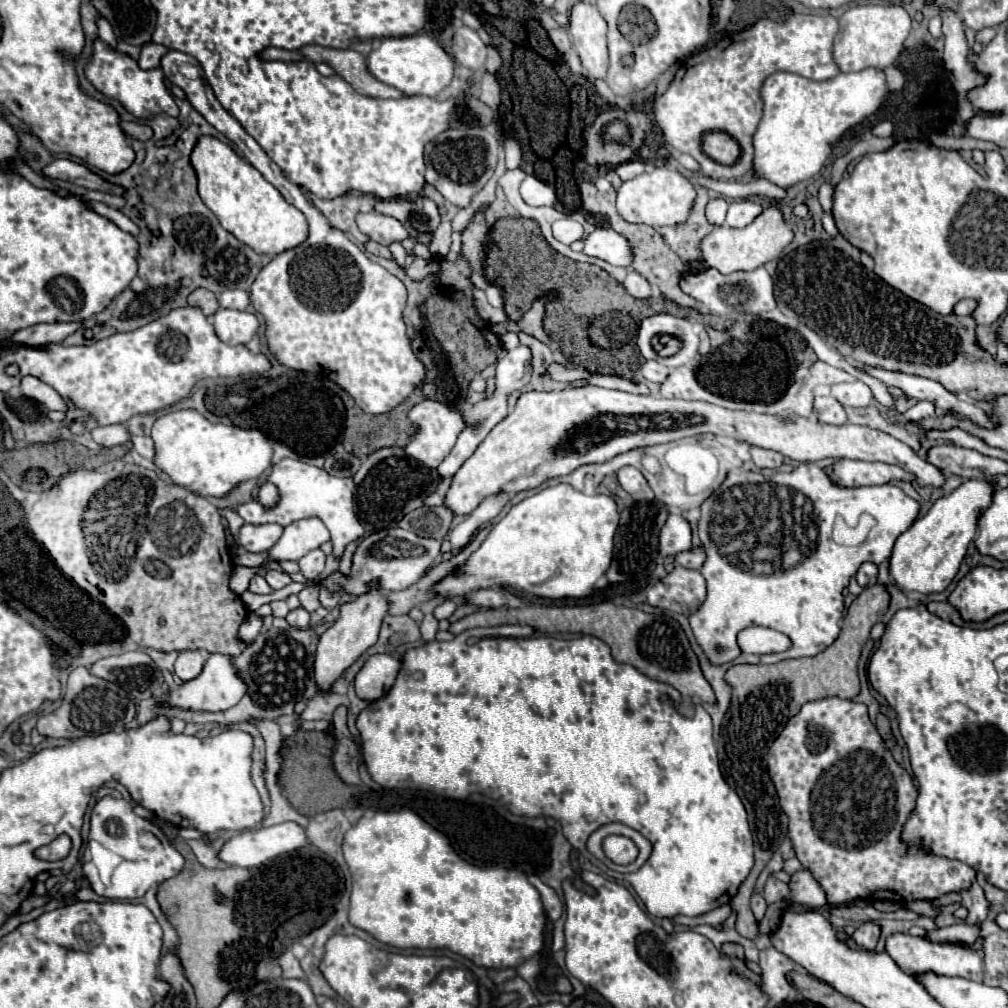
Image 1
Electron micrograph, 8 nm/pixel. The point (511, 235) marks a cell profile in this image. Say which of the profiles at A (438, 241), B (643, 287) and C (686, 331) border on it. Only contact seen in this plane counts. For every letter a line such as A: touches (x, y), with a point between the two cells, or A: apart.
A: apart
B: touches (628, 291)
C: touches (649, 316)

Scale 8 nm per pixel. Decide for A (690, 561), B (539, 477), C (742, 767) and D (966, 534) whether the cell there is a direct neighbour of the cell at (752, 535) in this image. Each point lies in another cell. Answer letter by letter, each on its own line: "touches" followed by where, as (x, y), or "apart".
A: touches (704, 556)
B: touches (807, 462)
C: touches (807, 656)
D: touches (900, 535)

